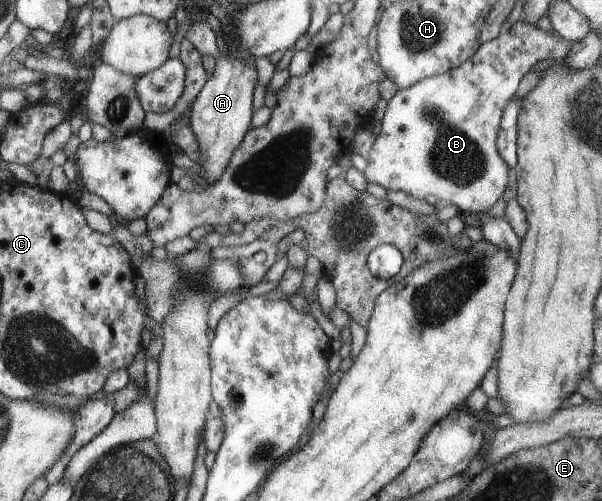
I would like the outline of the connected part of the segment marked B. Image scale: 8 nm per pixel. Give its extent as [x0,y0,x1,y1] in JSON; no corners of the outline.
[363,17,573,215]

